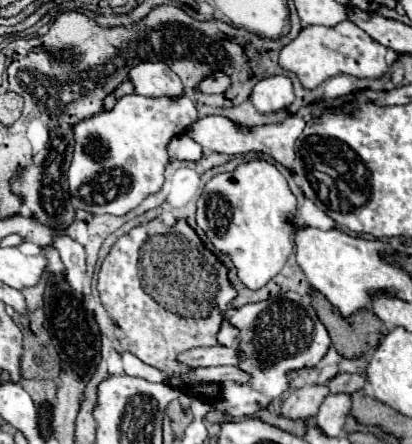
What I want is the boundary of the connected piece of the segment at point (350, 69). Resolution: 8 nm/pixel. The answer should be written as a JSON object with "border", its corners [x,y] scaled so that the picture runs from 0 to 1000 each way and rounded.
{"border":[[[835,47],[830,56],[820,56],[820,65],[791,65],[782,56],[738,61],[728,79],[680,115],[680,151],[689,160],[709,160],[728,178],[733,196],[752,205],[791,178],[830,164],[869,178],[922,178],[942,164],[932,124],[932,101],[908,92],[888,70],[879,70],[854,47]]]}

